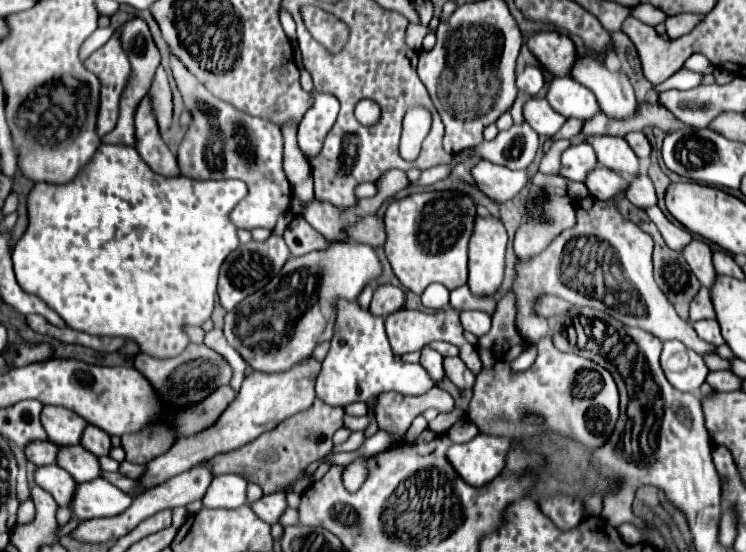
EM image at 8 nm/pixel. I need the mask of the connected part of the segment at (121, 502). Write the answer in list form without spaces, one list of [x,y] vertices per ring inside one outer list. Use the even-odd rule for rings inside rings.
[[[105,478],[93,480],[93,484],[79,484],[71,510],[81,520],[107,518],[125,512],[133,498],[121,492],[117,486],[109,484]]]

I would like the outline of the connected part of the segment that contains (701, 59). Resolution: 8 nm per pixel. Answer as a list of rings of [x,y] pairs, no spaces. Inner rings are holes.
[[[693,54],[693,56],[687,60],[685,68],[693,70],[693,72],[701,72],[701,74],[711,74],[711,72],[713,72],[713,64],[711,64],[711,62],[707,60],[707,56],[703,56],[703,54]]]

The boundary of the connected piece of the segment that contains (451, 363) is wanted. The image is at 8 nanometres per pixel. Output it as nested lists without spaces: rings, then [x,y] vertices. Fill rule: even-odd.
[[[445,358],[445,376],[459,388],[459,390],[469,390],[475,386],[475,374],[461,362],[459,358]]]

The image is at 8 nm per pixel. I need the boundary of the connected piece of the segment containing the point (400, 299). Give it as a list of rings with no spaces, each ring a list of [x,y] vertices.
[[[383,284],[383,286],[377,286],[377,290],[373,294],[373,300],[371,300],[369,312],[373,316],[385,318],[393,312],[399,312],[403,306],[405,306],[405,292],[397,286]]]

